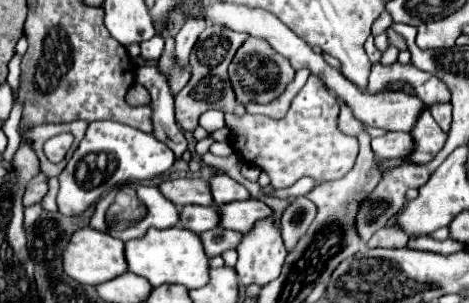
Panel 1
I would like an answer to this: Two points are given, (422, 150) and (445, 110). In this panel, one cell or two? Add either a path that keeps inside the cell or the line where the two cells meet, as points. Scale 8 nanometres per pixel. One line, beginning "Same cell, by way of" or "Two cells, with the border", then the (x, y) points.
Two cells, with the border (430, 106), (433, 119), (435, 119), (435, 121), (439, 124), (439, 127), (442, 130), (444, 130), (445, 133), (448, 133)

